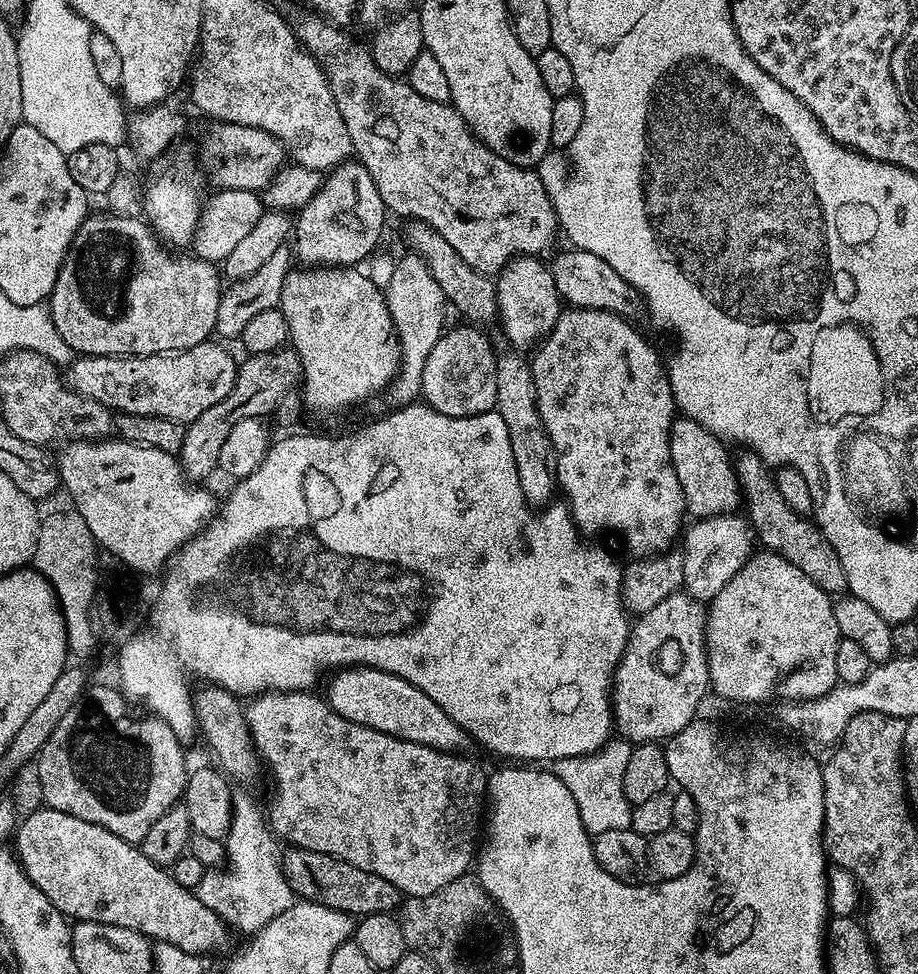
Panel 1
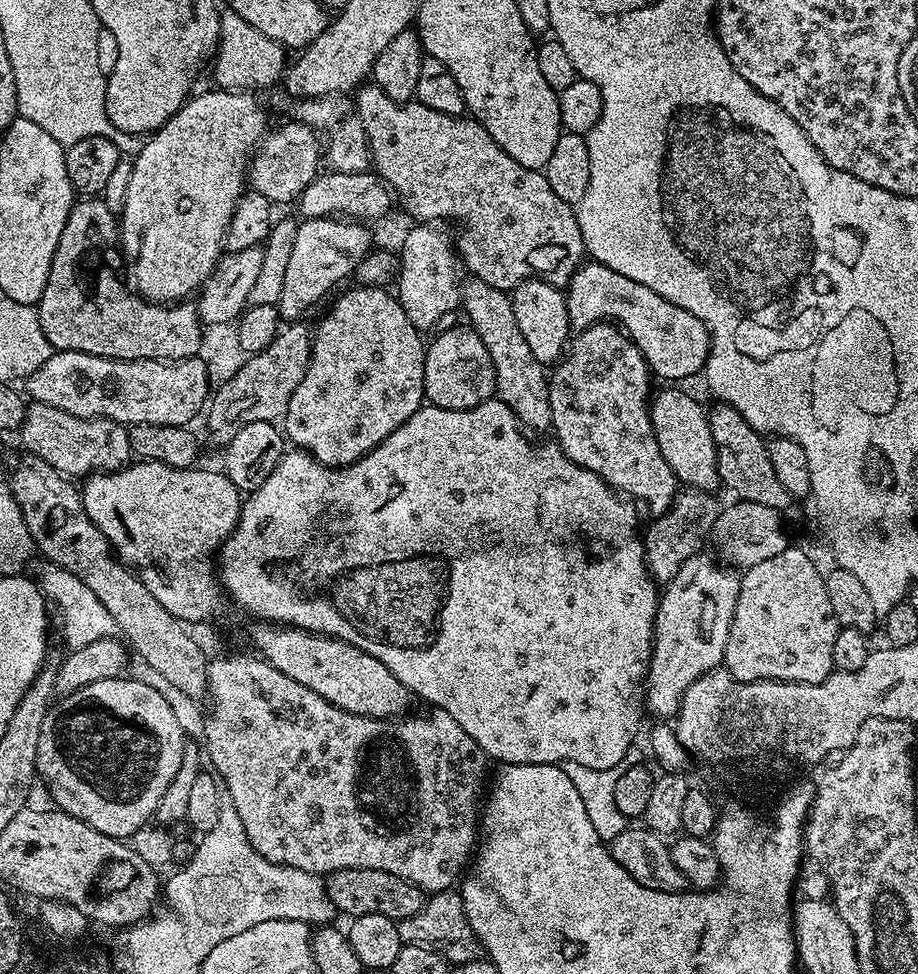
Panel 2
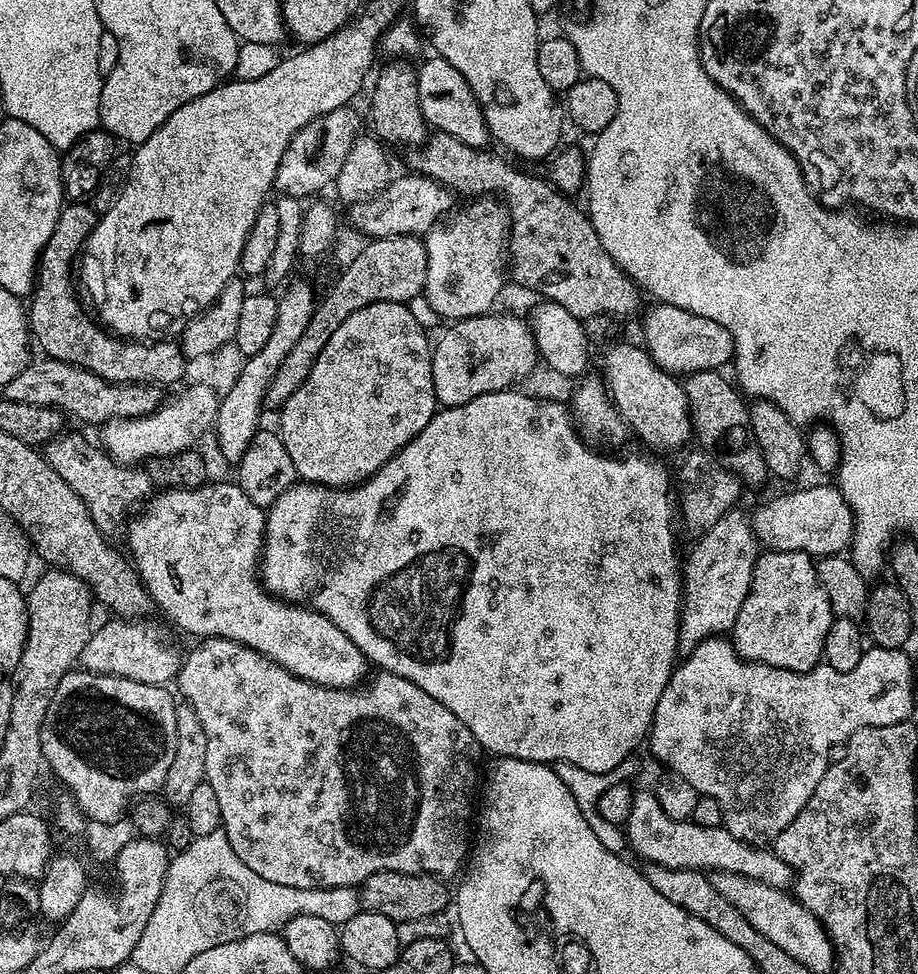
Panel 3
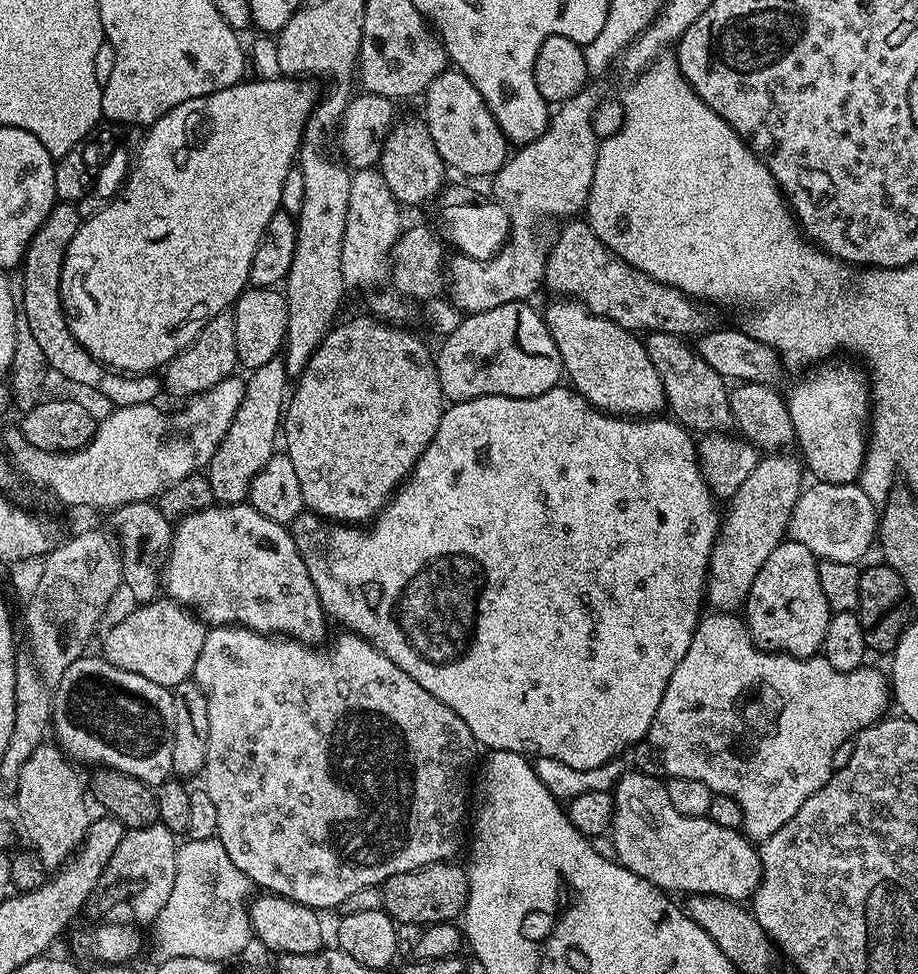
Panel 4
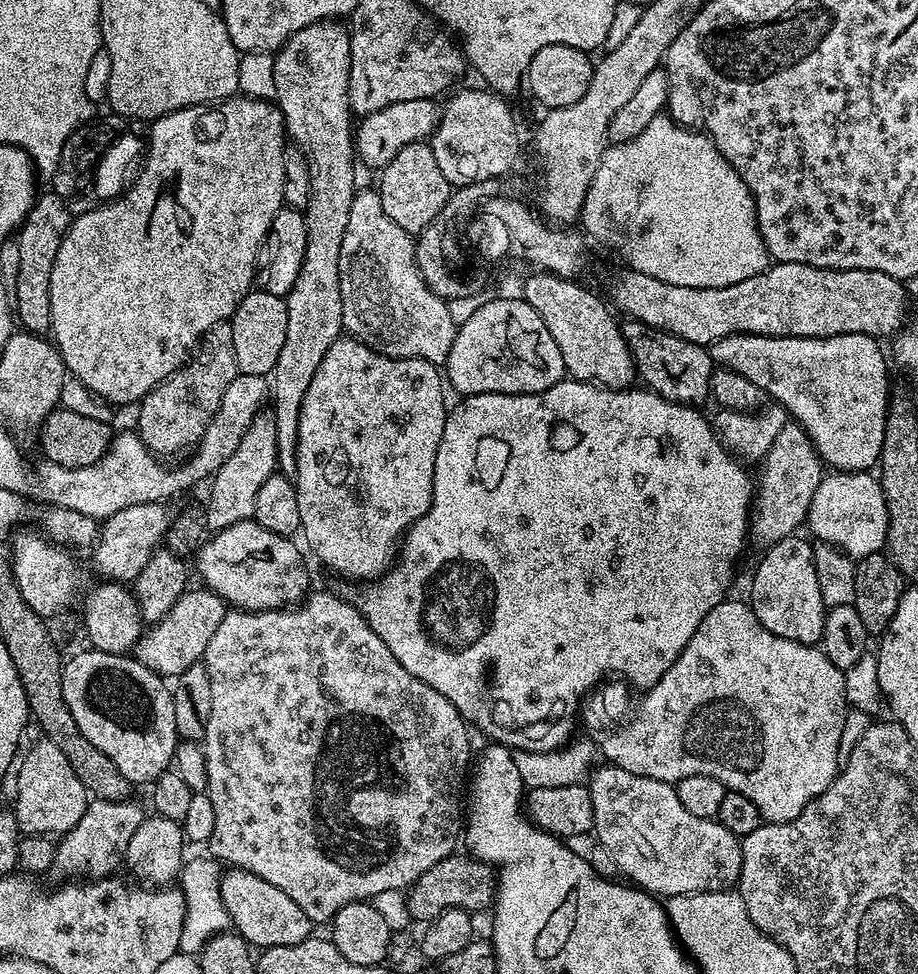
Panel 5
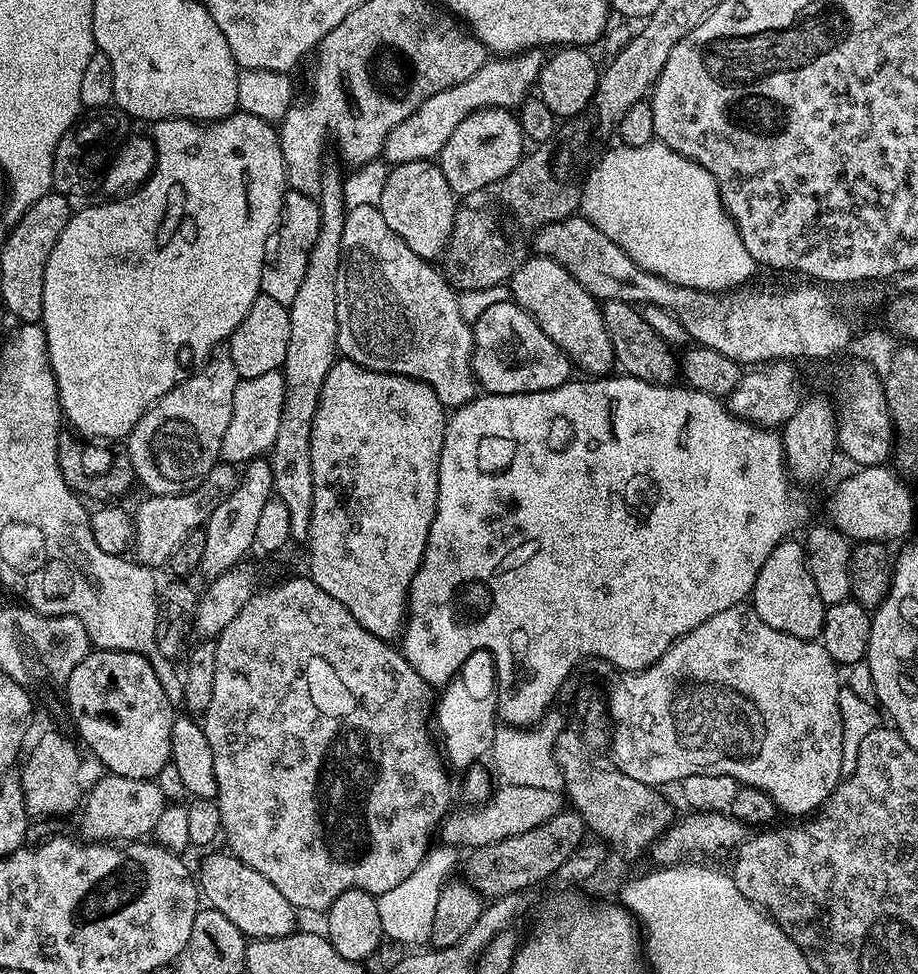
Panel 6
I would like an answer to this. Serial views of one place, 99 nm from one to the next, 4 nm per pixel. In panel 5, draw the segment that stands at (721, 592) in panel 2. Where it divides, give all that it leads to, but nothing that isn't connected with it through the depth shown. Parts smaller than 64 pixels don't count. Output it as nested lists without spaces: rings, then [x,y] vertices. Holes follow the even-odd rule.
[[[795,422],[782,426],[759,468],[760,480],[758,476],[754,484],[754,507],[750,512],[750,540],[771,546],[793,535],[799,529],[796,527],[807,521],[810,502],[814,502],[814,490],[818,490],[824,479],[826,468],[803,426]]]

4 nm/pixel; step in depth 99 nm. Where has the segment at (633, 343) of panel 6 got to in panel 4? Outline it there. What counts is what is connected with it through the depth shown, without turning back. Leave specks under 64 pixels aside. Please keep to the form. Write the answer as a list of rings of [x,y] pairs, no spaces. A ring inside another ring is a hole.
[[[650,332],[644,340],[650,362],[654,362],[664,383],[664,396],[670,412],[672,408],[671,415],[696,434],[728,432],[734,424],[729,385],[713,366],[700,357],[697,349],[688,344],[691,343],[687,339],[669,332]]]

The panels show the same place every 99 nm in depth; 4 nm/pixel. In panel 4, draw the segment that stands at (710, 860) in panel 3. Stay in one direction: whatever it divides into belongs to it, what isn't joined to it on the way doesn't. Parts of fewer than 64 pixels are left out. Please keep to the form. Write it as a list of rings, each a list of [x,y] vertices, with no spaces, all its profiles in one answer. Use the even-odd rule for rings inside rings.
[[[630,770],[624,773],[621,779],[615,784],[612,793],[615,802],[615,814],[612,819],[610,837],[615,845],[617,861],[624,868],[631,870],[634,874],[638,874],[639,877],[646,879],[646,881],[664,892],[675,892],[674,890],[676,890],[678,892],[684,892],[683,894],[720,896],[737,902],[744,902],[751,899],[761,882],[761,858],[757,847],[739,829],[729,830],[724,826],[719,826],[718,823],[705,816],[678,814],[677,810],[670,803],[667,785],[662,780],[660,782],[658,779],[642,772],[632,772]]]

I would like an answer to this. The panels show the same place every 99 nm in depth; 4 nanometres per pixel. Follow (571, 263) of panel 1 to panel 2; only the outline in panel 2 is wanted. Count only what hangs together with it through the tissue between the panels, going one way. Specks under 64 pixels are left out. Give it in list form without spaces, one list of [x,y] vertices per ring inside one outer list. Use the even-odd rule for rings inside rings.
[[[588,260],[576,269],[564,293],[573,331],[586,329],[594,323],[616,323],[638,346],[655,377],[662,377],[666,382],[682,382],[680,380],[697,375],[703,369],[710,346],[708,327],[694,314],[667,302],[648,286],[605,264]]]

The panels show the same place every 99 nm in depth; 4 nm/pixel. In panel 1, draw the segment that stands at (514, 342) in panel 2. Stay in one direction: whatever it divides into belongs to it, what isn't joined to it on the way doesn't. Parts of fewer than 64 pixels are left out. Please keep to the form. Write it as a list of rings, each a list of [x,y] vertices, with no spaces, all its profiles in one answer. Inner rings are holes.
[[[409,220],[403,226],[405,227],[405,242],[412,247],[409,249],[415,255],[424,259],[430,274],[434,274],[434,282],[438,282],[445,301],[451,307],[453,304],[468,319],[465,321],[471,322],[473,325],[485,326],[484,324],[490,323],[491,320],[493,323],[497,319],[495,283],[478,270],[466,266],[466,262],[462,262],[462,257],[458,254],[458,250],[454,250],[454,246],[450,246],[450,242],[446,242],[446,238],[442,238],[442,234],[438,234],[438,230],[426,226],[421,220]],[[501,351],[496,357],[495,411],[500,413],[502,422],[506,422],[506,434],[510,434],[510,450],[514,450],[514,466],[518,466],[518,486],[522,486],[526,502],[530,506],[544,506],[558,492],[556,451],[536,409],[536,391],[529,361],[523,360],[519,351],[509,351]]]

